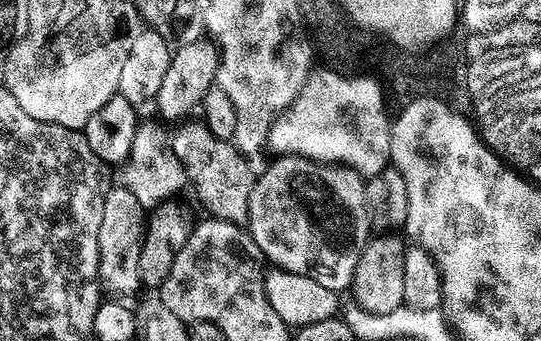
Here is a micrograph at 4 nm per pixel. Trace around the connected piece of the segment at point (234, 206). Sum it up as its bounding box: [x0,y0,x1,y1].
[171,121,255,224]

